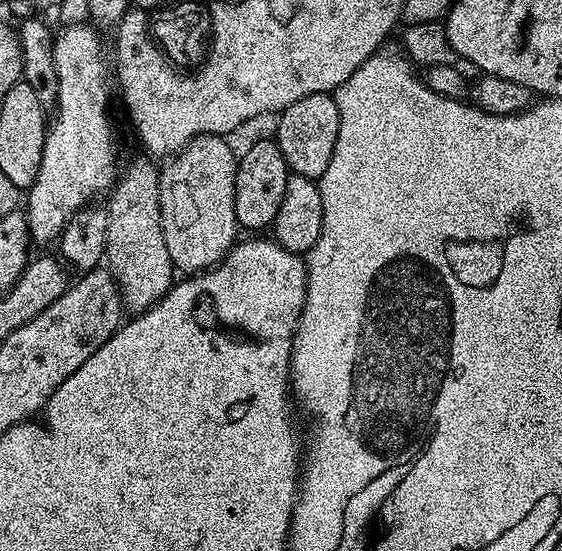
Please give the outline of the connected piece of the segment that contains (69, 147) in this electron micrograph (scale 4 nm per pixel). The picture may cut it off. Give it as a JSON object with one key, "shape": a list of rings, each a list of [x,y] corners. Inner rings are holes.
{"shape":[[[94,25],[63,26],[55,34],[55,63],[57,64],[57,100],[53,107],[55,119],[50,119],[43,135],[41,168],[37,180],[25,194],[25,213],[36,243],[54,243],[67,226],[67,222],[92,201],[94,194],[106,195],[115,185],[115,134],[111,131],[111,118],[107,115],[107,66],[103,63],[100,31]]]}

